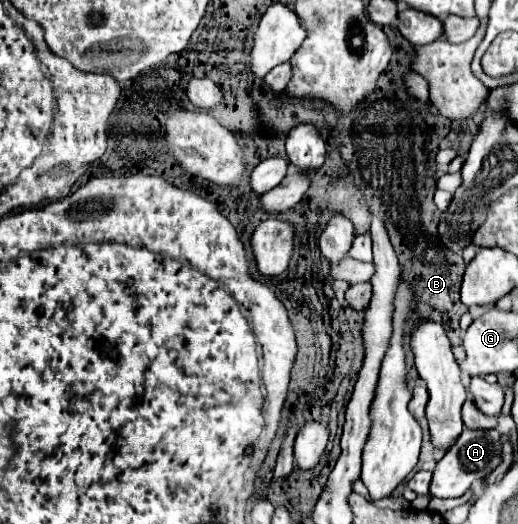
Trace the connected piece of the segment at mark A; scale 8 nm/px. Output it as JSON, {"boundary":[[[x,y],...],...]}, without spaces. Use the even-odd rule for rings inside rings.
{"boundary":[[[464,428],[464,432],[454,442],[454,446],[450,446],[444,458],[436,464],[430,482],[430,494],[436,498],[458,498],[466,494],[474,480],[488,476],[500,464],[500,450],[502,450],[500,434],[496,430],[468,432],[468,428]]]}

